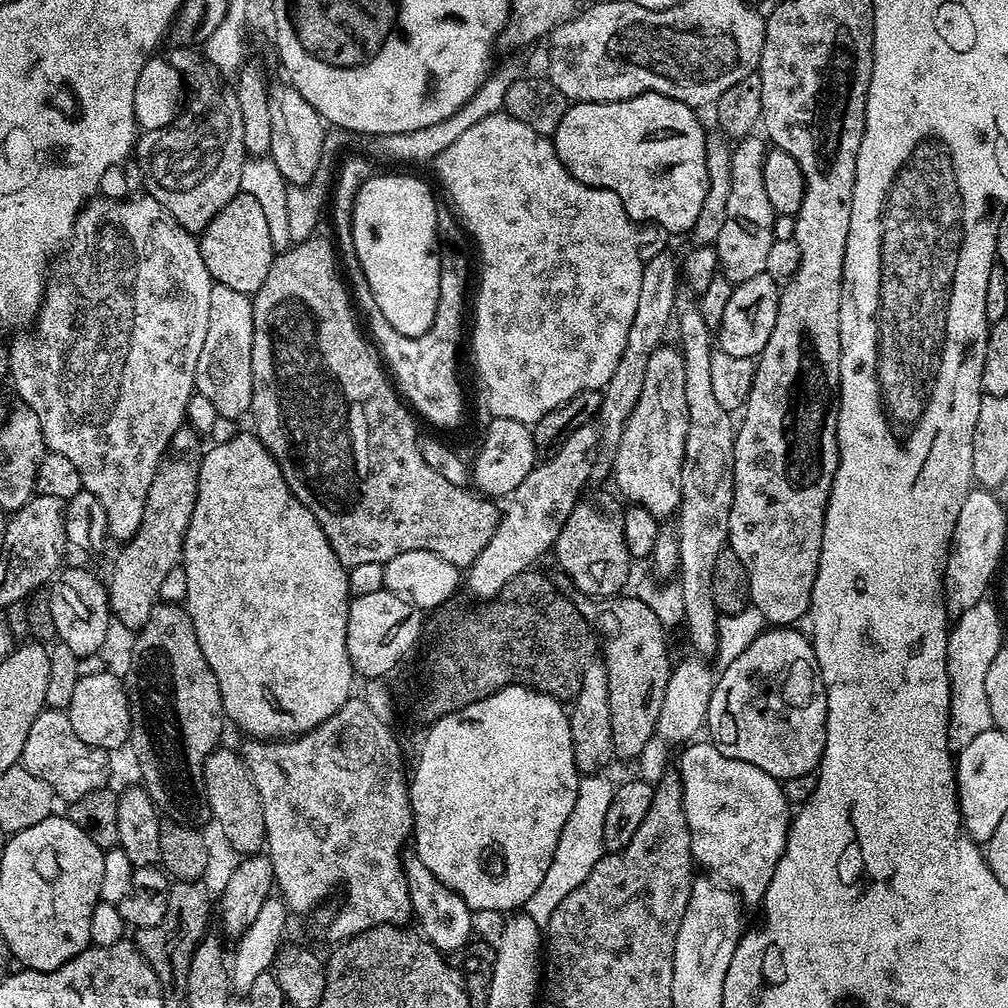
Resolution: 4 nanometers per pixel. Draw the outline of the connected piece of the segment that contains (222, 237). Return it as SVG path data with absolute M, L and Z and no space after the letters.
M240 192L206 226L206 230L199 233L200 253L206 262L206 270L211 274L213 281L222 286L230 286L230 290L247 292L254 294L266 282L266 274L270 274L270 266L274 259L272 243L270 242L270 229L266 222L266 213L262 211L262 206L258 206L255 198L250 198L250 194Z

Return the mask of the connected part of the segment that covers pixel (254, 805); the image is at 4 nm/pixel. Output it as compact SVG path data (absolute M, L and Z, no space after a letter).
M225 746L217 747L206 758L204 767L204 793L208 799L208 810L211 819L216 820L224 840L232 844L239 854L256 854L265 847L266 818L262 810L262 798L258 794L258 786L254 786L254 778L244 765L244 757L239 751L231 752Z

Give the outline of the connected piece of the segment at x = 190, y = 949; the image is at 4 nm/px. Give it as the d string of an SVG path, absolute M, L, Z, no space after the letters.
M178 880L172 884L166 906L166 918L158 926L139 929L134 943L138 951L150 962L154 974L158 974L161 984L179 985L184 973L190 970L190 960L201 938L209 931L208 923L214 920L214 896L208 893L207 883L194 880Z

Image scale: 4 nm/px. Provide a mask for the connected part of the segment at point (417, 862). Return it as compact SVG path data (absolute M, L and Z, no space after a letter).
M405 851L403 855L403 872L406 874L407 892L410 894L411 908L415 923L418 922L419 931L435 948L445 954L454 954L458 949L469 943L472 932L474 914L466 906L460 895L454 894L445 884L438 882L438 878L426 870L422 860L415 851Z

